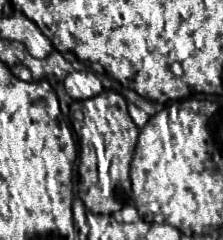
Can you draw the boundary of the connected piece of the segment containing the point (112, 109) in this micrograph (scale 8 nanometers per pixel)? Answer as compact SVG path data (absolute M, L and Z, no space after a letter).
M112 90L85 100L83 113L83 126L78 134L78 196L92 214L114 214L132 200L130 162L138 142L138 126L128 114L126 100Z

